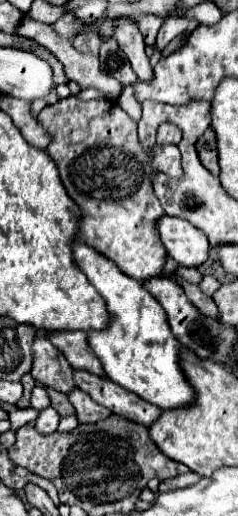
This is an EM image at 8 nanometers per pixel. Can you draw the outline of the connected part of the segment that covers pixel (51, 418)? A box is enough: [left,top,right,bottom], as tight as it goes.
[35,407,59,435]

